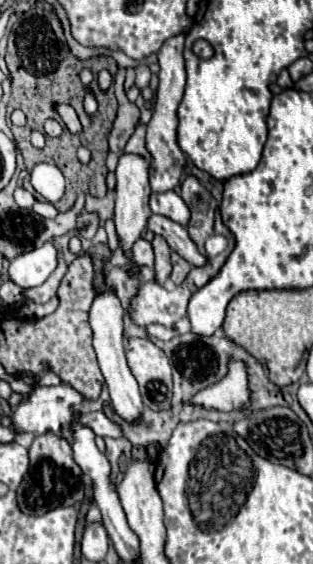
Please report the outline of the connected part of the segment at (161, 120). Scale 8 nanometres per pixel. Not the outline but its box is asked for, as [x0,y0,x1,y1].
[147,33,185,193]

